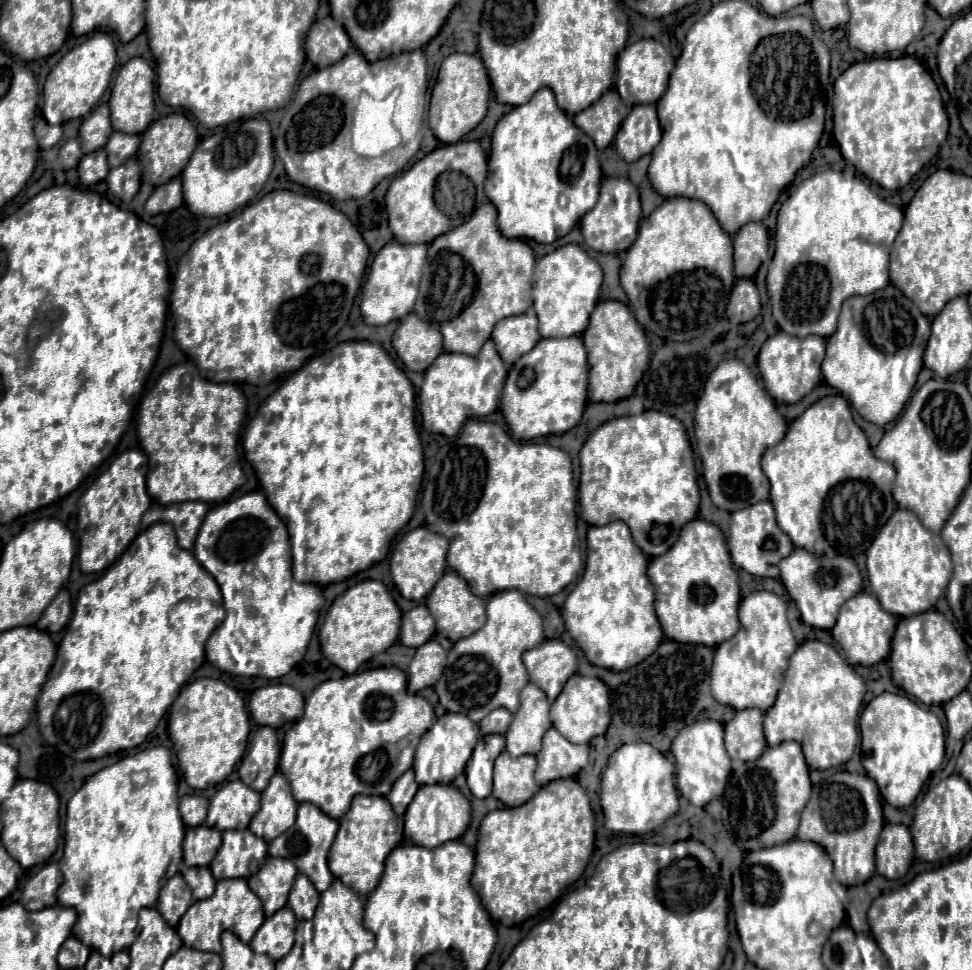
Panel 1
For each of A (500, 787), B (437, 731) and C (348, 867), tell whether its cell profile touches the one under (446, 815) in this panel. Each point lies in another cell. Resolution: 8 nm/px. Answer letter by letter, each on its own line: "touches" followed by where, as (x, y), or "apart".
A: apart
B: touches (436, 783)
C: touches (403, 829)

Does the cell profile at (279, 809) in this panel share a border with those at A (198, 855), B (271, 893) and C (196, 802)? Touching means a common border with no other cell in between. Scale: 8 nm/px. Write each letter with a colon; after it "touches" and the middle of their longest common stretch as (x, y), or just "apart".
A: apart
B: apart
C: apart

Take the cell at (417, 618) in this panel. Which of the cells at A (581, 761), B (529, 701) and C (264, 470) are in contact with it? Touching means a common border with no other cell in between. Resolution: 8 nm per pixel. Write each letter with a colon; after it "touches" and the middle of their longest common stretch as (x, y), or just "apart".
A: apart
B: apart
C: apart

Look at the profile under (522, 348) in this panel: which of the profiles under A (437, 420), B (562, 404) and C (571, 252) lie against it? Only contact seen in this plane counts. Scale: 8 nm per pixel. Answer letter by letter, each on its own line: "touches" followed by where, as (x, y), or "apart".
A: touches (498, 353)
B: touches (525, 353)
C: touches (537, 322)

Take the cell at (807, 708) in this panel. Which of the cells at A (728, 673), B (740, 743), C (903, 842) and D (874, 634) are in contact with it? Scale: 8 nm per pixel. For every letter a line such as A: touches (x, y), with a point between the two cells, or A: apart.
A: touches (783, 679)
B: touches (763, 730)
C: apart
D: touches (843, 656)

